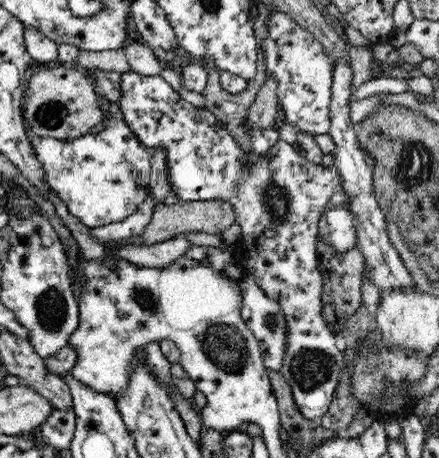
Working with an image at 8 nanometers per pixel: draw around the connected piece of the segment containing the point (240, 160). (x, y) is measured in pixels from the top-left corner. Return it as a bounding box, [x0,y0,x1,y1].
[115,71,345,420]

